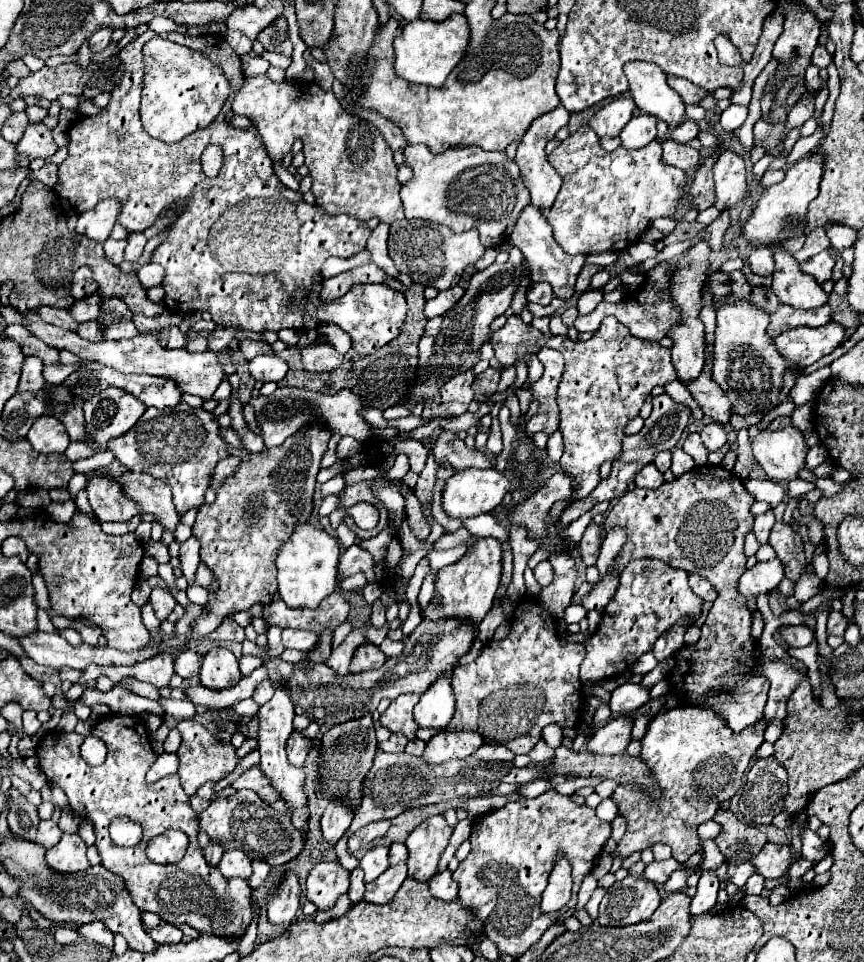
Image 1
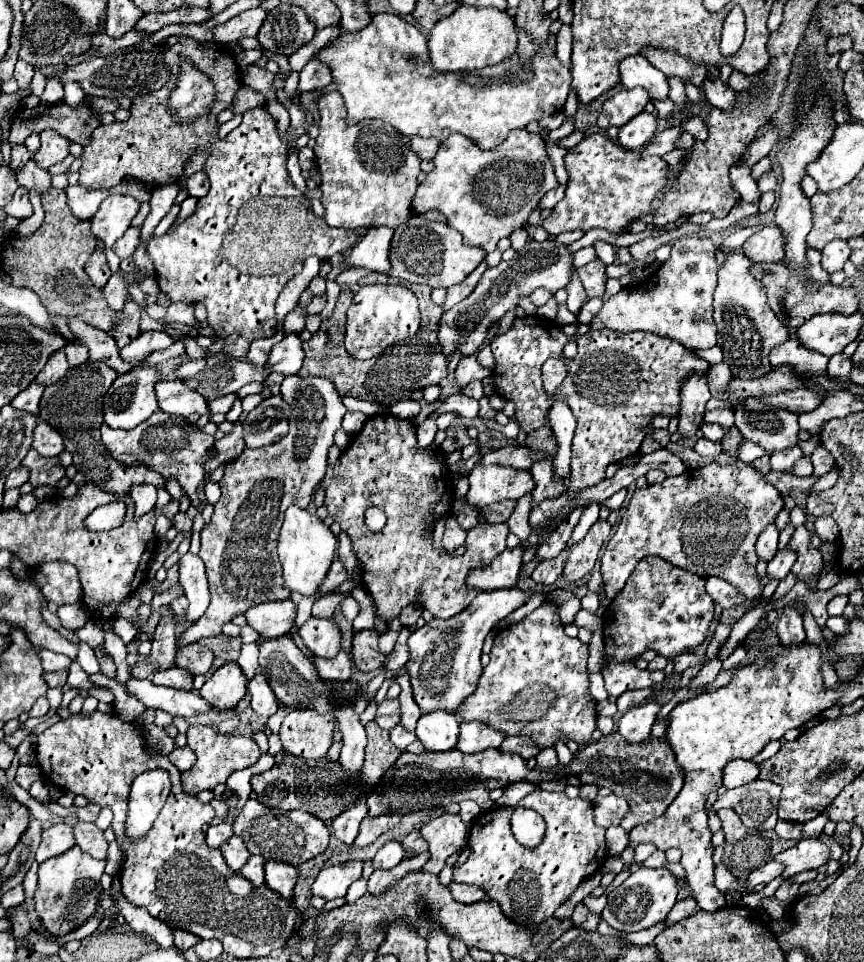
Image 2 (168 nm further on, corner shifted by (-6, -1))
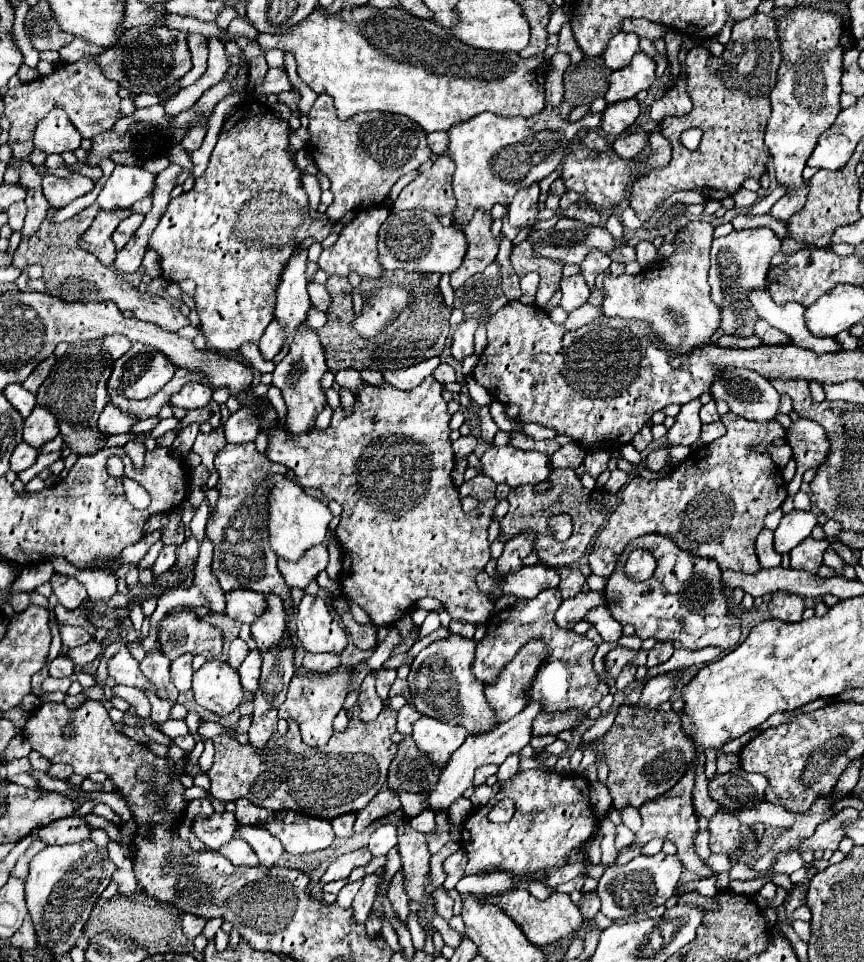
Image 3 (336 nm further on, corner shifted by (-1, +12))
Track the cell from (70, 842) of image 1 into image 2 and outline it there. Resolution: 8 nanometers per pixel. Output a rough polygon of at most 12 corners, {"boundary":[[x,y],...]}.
{"boundary":[[78,845],[38,867],[36,913],[66,935],[94,913],[104,861]]}

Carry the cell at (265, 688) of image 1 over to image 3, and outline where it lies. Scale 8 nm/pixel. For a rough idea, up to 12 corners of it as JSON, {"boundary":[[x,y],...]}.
{"boundary":[[255,648],[239,668],[241,686],[251,694],[259,686],[261,652]]}

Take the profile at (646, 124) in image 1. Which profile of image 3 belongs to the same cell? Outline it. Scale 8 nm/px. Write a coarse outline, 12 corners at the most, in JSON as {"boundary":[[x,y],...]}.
{"boundary":[[635,98],[603,110],[601,130],[623,134],[639,116]]}

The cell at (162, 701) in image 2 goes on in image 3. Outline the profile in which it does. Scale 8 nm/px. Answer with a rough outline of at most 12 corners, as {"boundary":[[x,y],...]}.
{"boundary":[[127,646],[107,662],[117,684],[153,690]]}

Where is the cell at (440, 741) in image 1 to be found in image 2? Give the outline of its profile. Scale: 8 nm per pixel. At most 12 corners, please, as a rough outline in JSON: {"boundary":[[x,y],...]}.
{"boundary":[[460,725],[456,749],[470,755],[498,749],[502,733],[480,725]]}

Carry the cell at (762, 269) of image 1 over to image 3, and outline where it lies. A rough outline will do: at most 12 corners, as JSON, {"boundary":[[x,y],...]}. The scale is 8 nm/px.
{"boundary":[[809,182],[789,190],[773,208],[771,216],[787,222],[799,212],[809,194]]}

